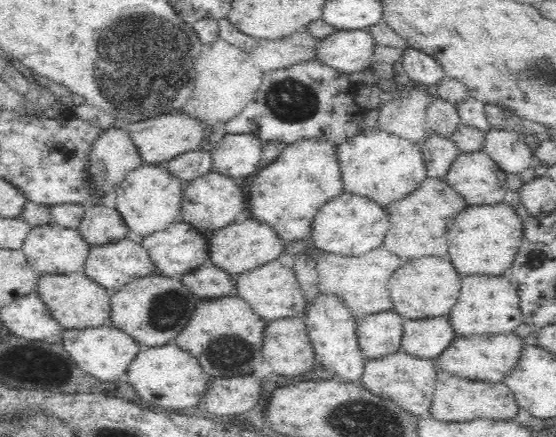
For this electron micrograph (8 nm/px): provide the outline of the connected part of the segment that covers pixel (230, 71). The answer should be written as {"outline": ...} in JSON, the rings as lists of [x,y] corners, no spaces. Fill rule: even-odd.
{"outline":[[[219,38],[219,41],[211,45],[197,45],[201,51],[193,61],[195,71],[195,91],[191,99],[183,107],[190,117],[205,120],[207,124],[221,126],[227,120],[239,115],[239,111],[245,109],[245,105],[254,99],[262,85],[264,73],[253,65],[251,53],[239,49],[237,45],[231,45]]]}

